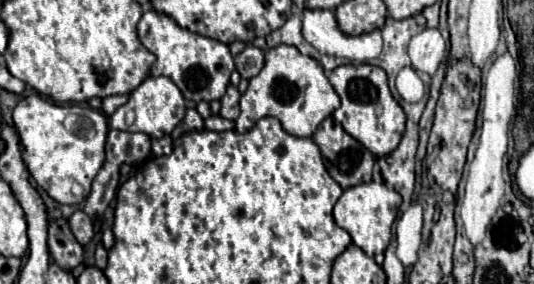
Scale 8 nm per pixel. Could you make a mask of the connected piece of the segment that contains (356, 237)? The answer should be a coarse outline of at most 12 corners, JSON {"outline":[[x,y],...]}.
{"outline":[[382,182],[346,188],[334,220],[368,256],[392,240],[402,198]]}

